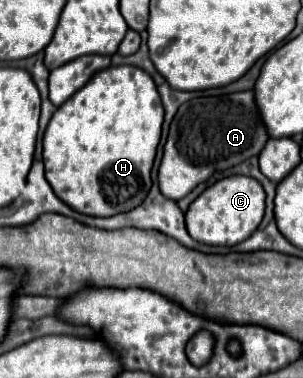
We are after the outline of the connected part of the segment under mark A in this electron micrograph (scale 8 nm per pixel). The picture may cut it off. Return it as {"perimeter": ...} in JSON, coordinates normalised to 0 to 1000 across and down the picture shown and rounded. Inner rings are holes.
{"perimeter":[[[832,238],[746,254],[660,254],[607,270],[561,328],[561,354],[541,386],[521,455],[528,508],[568,529],[594,529],[700,460],[851,413],[884,365],[891,360],[858,312]]]}

